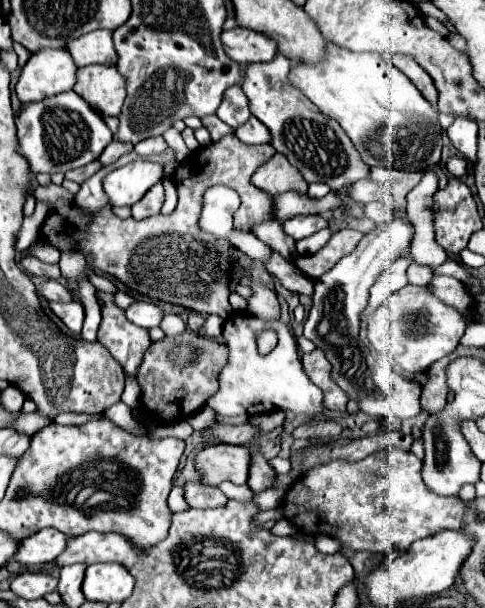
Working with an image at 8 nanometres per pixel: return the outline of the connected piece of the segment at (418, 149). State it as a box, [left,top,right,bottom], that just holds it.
[290,44,442,172]

